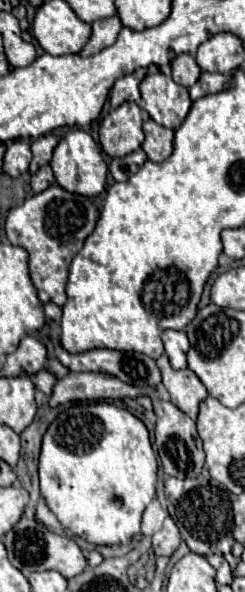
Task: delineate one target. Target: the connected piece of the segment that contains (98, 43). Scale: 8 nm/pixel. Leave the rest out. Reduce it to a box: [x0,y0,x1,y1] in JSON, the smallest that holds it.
[81,16,123,56]

